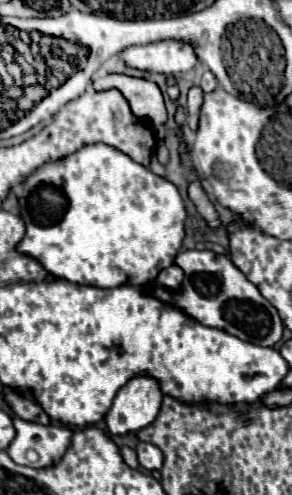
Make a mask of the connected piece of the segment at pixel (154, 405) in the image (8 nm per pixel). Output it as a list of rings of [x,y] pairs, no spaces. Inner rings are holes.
[[[132,378],[122,390],[118,390],[110,412],[106,414],[106,426],[112,436],[124,436],[146,428],[158,416],[162,404],[162,392],[154,378]]]

